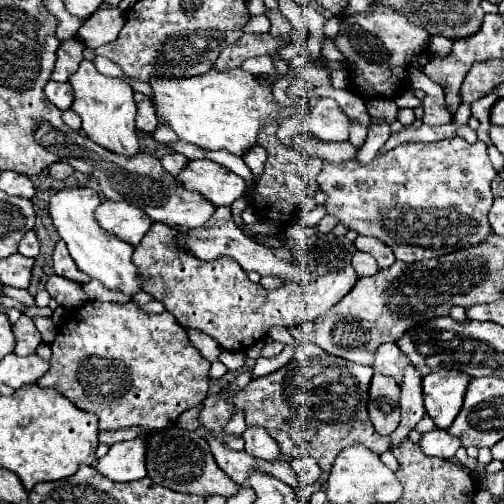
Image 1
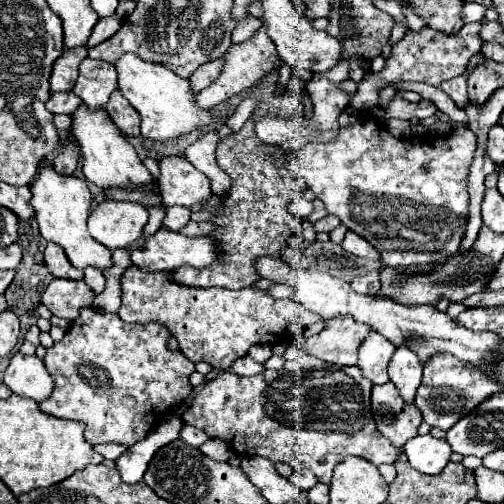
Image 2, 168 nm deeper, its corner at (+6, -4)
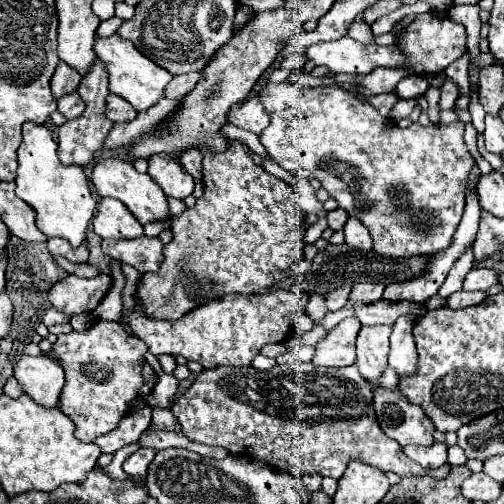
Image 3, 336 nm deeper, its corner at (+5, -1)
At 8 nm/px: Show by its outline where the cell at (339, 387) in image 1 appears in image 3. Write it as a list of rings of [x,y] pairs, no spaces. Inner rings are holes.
[[[295,362],[287,366],[277,364],[267,372],[259,372],[251,366],[217,366],[213,370],[201,370],[189,390],[173,400],[171,412],[189,440],[209,446],[221,446],[233,456],[265,460],[265,464],[271,464],[273,468],[289,472],[293,476],[317,472],[321,476],[339,480],[351,460],[361,460],[383,472],[391,470],[399,476],[433,476],[441,480],[451,472],[449,462],[439,466],[437,470],[421,468],[403,454],[401,446],[395,440],[381,432],[373,410],[373,390],[365,382],[365,378],[359,376],[355,364],[339,370],[315,368],[311,362]]]

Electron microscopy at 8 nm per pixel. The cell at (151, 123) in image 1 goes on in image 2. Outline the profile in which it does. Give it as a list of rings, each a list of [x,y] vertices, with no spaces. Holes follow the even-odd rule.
[[[118,89],[110,95],[106,109],[126,135],[130,135],[130,137],[140,135],[140,113],[134,107],[130,107],[130,103],[124,99],[124,95]]]

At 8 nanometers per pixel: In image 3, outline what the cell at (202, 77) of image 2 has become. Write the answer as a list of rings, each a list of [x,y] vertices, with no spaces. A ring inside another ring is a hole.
[[[191,72],[191,74],[183,74],[183,76],[173,76],[173,80],[167,84],[167,88],[163,90],[165,98],[181,98],[185,96],[193,84],[197,84],[197,80],[201,78],[201,72]]]

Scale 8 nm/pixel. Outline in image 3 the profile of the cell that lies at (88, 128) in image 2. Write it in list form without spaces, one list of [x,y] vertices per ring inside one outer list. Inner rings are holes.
[[[115,158],[115,160],[105,160],[105,162],[97,164],[93,170],[93,184],[101,196],[111,196],[111,198],[121,200],[141,224],[163,222],[163,220],[171,218],[171,212],[167,206],[167,196],[159,190],[157,184],[153,184],[149,174],[139,174],[133,168],[133,164],[127,160]]]

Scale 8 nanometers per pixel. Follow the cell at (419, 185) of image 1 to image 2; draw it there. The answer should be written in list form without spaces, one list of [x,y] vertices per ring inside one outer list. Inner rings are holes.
[[[358,121],[352,127],[340,127],[336,143],[306,143],[298,147],[290,153],[286,165],[306,181],[308,189],[324,203],[330,215],[336,215],[342,225],[378,249],[382,263],[406,269],[412,265],[442,263],[460,249],[468,225],[468,175],[474,151],[476,135],[470,129],[454,129],[452,135],[434,135],[426,143],[394,137],[374,121]]]

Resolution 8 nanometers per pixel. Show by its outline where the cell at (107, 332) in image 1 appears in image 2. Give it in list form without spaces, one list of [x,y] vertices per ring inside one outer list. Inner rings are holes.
[[[84,307],[80,317],[66,331],[64,339],[46,351],[44,365],[54,379],[54,391],[48,399],[38,403],[40,411],[60,419],[84,423],[84,437],[90,445],[120,443],[130,447],[132,443],[144,439],[148,431],[156,429],[192,393],[188,377],[196,371],[196,365],[182,355],[182,351],[168,347],[170,337],[172,333],[162,323],[132,325],[124,323],[116,313],[102,313],[94,307]]]

